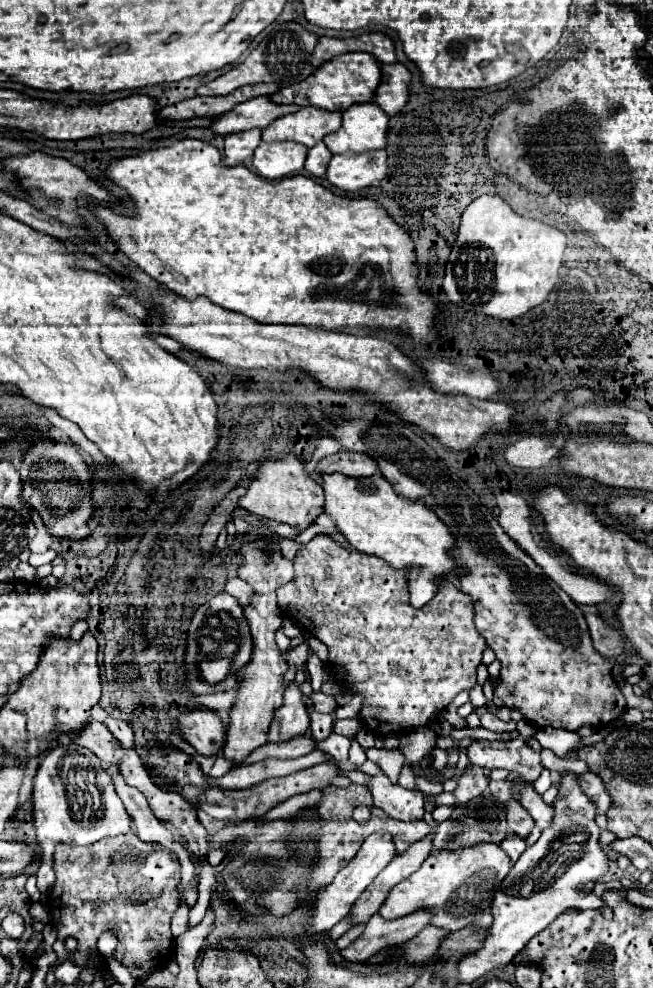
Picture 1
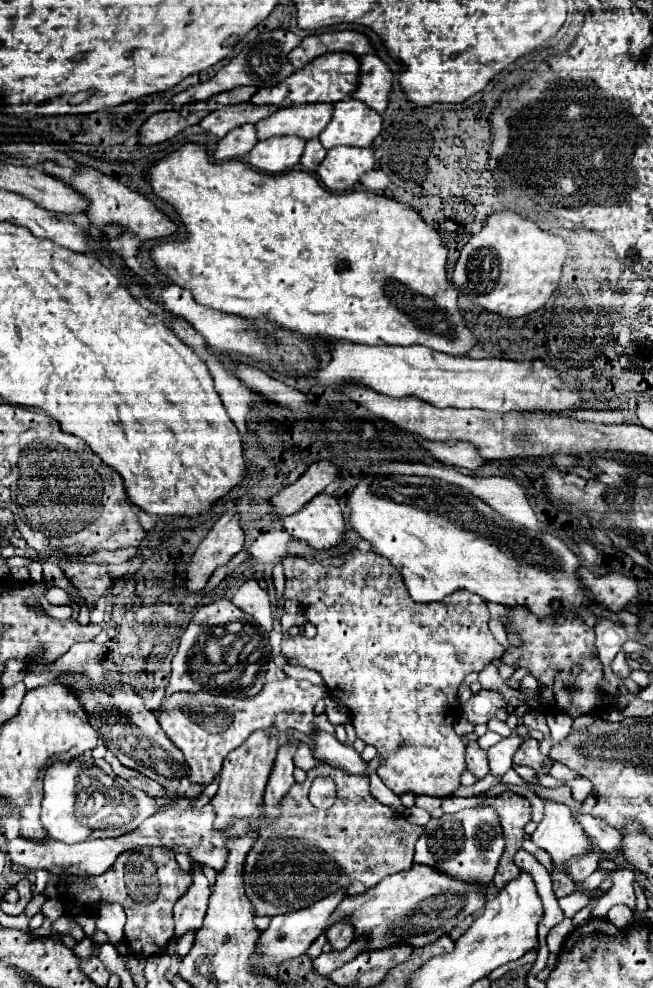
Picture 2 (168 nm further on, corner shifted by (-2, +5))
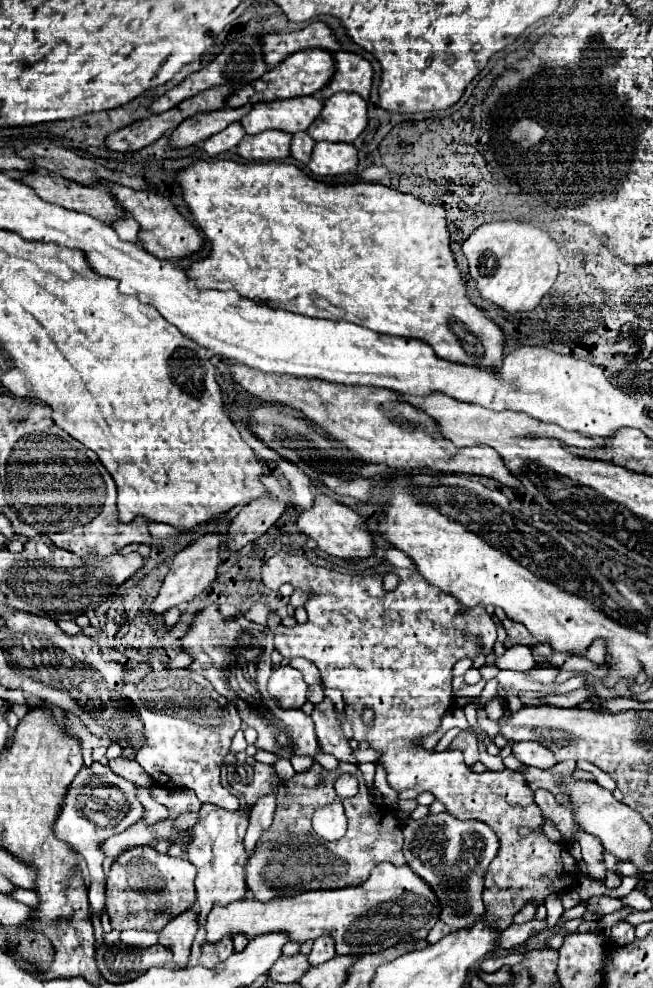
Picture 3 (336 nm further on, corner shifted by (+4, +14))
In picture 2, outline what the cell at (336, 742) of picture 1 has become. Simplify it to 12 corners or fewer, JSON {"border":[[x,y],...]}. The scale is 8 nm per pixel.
{"border":[[271,681],[255,697],[173,693],[159,725],[209,785],[259,729],[315,731],[325,685]]}

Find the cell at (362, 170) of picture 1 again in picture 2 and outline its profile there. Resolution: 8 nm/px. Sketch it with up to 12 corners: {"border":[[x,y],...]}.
{"border":[[329,149],[317,175],[349,191],[375,167],[373,149]]}

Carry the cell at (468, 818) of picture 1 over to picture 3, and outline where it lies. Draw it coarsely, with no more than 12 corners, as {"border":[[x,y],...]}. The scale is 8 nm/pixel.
{"border":[[449,812],[405,820],[405,860],[453,932],[485,914],[491,828]]}

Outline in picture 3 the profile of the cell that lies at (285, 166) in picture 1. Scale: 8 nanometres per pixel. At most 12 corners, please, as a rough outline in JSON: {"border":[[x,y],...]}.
{"border":[[247,134],[237,154],[247,162],[289,158],[291,134]]}

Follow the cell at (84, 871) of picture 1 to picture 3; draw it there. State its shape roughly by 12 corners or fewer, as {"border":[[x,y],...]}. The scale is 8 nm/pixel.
{"border":[[151,846],[107,876],[113,930],[159,932],[195,904],[195,866]]}

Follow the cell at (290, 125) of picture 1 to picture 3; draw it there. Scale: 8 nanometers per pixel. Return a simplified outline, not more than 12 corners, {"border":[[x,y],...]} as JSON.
{"border":[[323,98],[253,104],[241,118],[247,134],[307,130]]}

